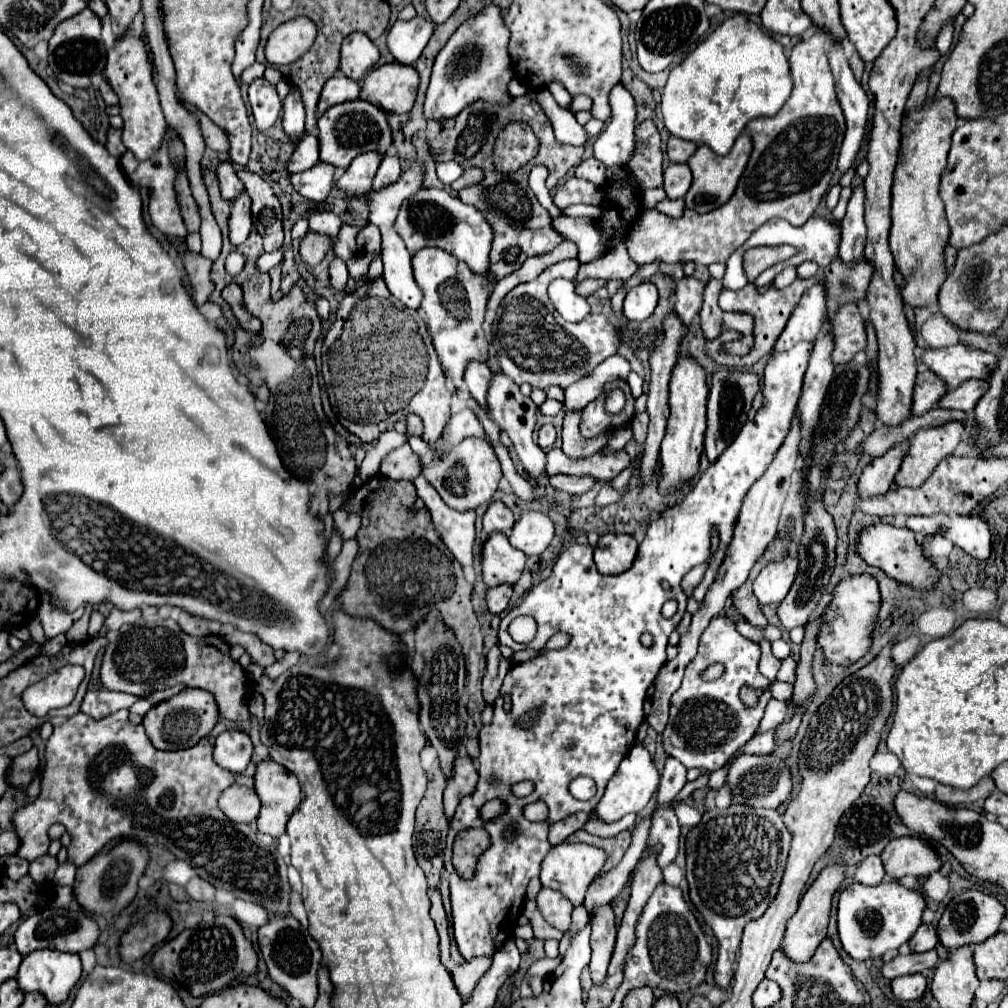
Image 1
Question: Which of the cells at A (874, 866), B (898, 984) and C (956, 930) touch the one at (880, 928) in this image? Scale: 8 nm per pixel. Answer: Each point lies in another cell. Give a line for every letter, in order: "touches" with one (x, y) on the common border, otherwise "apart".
A: touches (867, 884)
B: apart
C: apart

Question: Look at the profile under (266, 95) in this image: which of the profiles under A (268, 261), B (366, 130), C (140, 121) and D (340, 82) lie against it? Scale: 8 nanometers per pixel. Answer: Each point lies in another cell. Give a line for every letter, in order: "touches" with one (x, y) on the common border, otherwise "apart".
A: apart
B: apart
C: apart
D: apart

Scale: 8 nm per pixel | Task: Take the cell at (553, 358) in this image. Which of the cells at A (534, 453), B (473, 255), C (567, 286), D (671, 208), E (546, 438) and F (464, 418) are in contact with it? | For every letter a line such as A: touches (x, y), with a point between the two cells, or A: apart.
A: touches (510, 378)
B: apart
C: touches (557, 309)
D: apart
E: apart
F: apart

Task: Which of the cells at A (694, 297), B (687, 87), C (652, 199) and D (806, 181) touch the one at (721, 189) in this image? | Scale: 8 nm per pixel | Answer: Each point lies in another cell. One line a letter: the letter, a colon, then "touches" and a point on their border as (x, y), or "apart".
A: apart
B: touches (721, 154)
C: apart
D: touches (736, 185)

